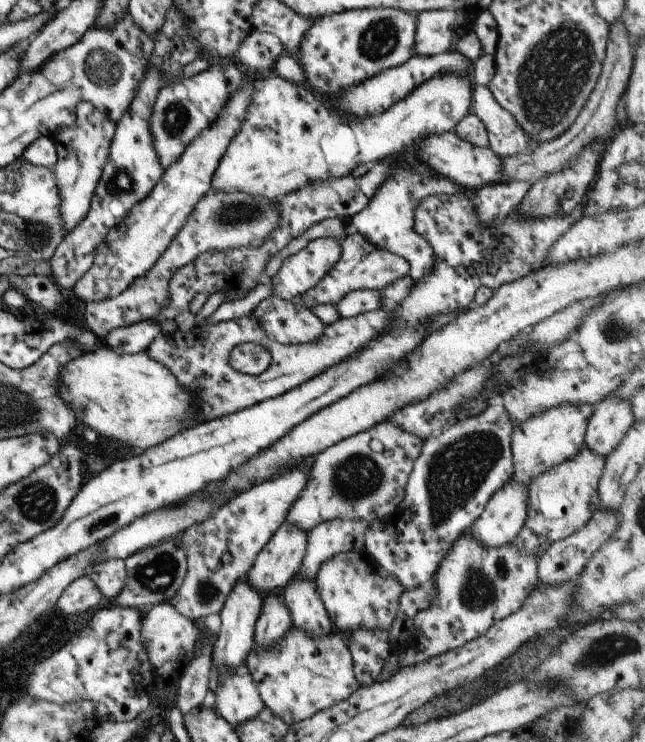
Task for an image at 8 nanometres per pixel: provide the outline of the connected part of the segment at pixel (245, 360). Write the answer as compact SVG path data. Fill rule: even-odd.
M245 342L230 353L230 366L250 376L262 374L272 364L272 355L256 342Z

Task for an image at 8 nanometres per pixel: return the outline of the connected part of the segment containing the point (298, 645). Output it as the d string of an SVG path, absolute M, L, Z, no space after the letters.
M292 626L286 636L272 644L272 648L254 645L246 656L245 665L252 673L262 702L288 726L348 700L360 686L353 671L349 646L336 630L326 636L312 636L312 632Z

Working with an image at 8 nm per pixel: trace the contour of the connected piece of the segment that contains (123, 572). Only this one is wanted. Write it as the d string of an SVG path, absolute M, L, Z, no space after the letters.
M108 559L96 563L90 568L88 575L94 580L96 588L100 590L103 597L116 599L117 594L126 584L128 573L124 560Z

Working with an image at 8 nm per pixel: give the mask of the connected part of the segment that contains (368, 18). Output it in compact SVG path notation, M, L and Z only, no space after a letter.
M396 8L350 9L316 19L300 44L299 62L308 84L330 97L404 64L416 54L417 14Z

